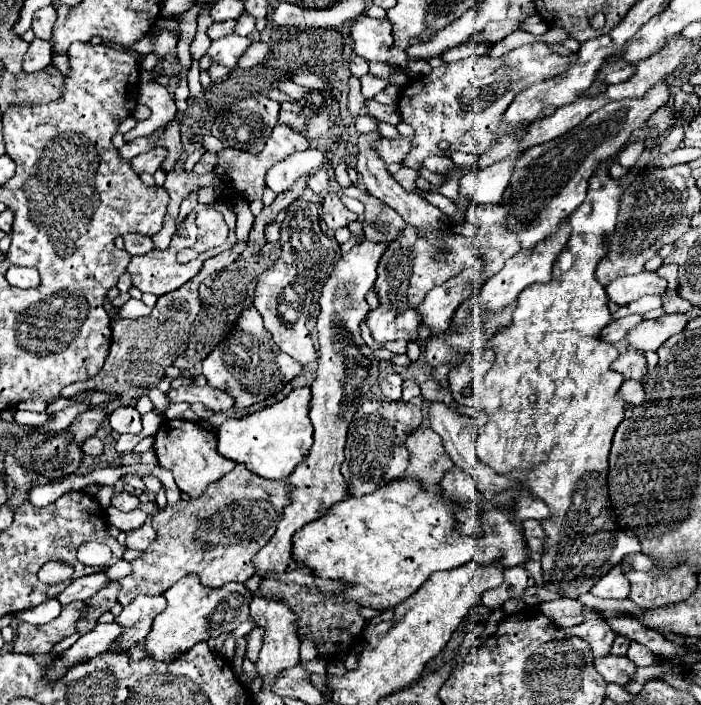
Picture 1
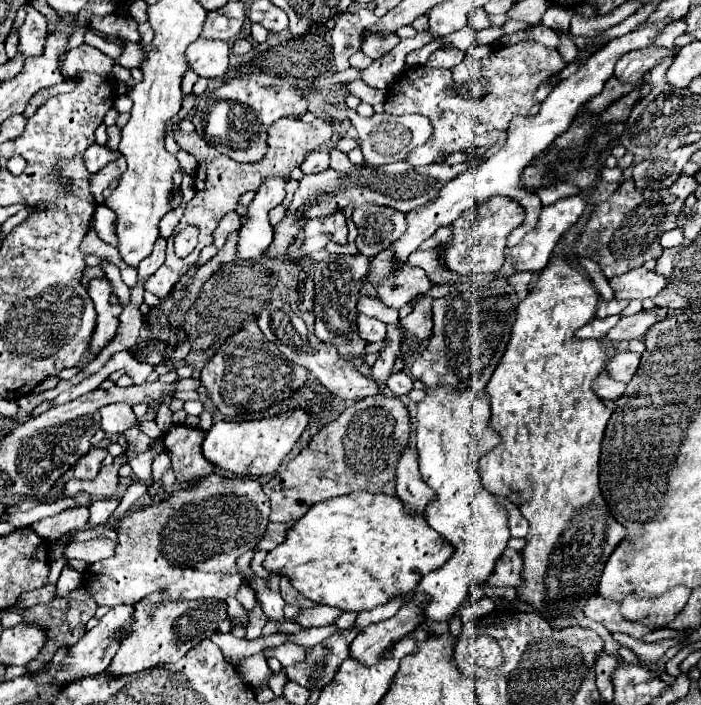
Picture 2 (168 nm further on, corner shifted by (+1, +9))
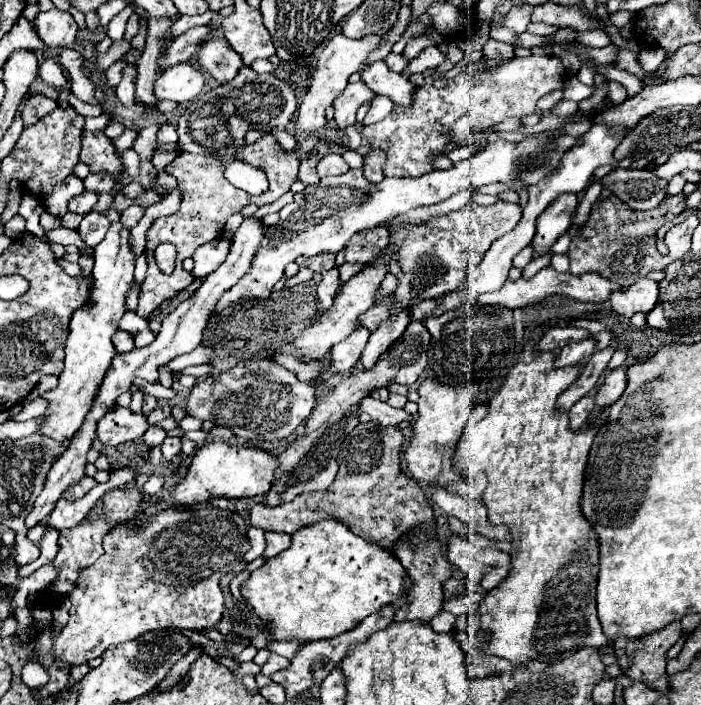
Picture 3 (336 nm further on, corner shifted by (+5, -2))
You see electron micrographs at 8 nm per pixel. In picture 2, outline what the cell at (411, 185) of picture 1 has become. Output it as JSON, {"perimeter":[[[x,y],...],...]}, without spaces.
{"perimeter":[[[405,160],[393,162],[393,164],[383,164],[383,166],[357,166],[355,170],[341,174],[337,170],[323,170],[319,174],[311,174],[311,176],[303,176],[299,180],[299,188],[295,190],[293,202],[287,210],[287,216],[275,226],[275,238],[273,244],[267,248],[267,256],[269,258],[279,258],[287,252],[287,246],[291,244],[293,238],[297,238],[299,228],[303,226],[301,220],[307,218],[317,218],[317,216],[325,216],[331,214],[337,208],[345,208],[349,202],[353,202],[355,206],[361,204],[381,204],[381,206],[393,206],[401,212],[409,212],[413,208],[423,206],[425,202],[433,200],[439,190],[443,188],[445,182],[449,182],[451,178],[455,178],[459,172],[467,170],[469,164],[457,164],[457,166],[447,166],[447,164],[429,164],[429,166],[411,166]]]}

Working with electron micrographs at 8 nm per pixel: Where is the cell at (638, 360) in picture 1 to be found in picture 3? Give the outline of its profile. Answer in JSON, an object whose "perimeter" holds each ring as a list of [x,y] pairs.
{"perimeter":[[[619,367],[619,369],[607,373],[605,381],[601,383],[601,387],[599,387],[597,395],[595,395],[595,403],[597,403],[599,407],[611,405],[615,399],[619,399],[621,391],[623,391],[625,385],[627,385],[627,375],[625,375],[625,371],[627,371],[627,367]]]}

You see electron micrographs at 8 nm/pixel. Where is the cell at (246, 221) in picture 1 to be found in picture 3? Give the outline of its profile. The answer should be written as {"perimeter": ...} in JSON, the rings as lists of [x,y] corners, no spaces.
{"perimeter":[[[219,237],[201,245],[193,255],[193,263],[195,263],[191,271],[193,279],[203,279],[209,273],[213,273],[225,261],[229,247],[231,247],[231,241],[227,237]]]}

